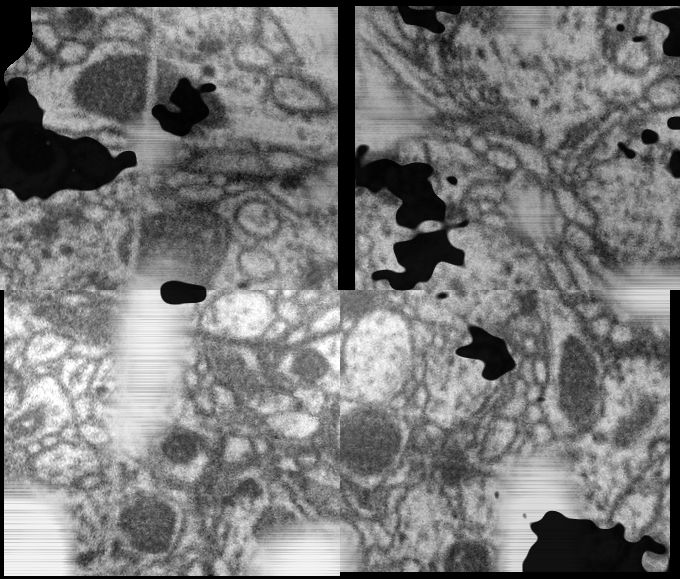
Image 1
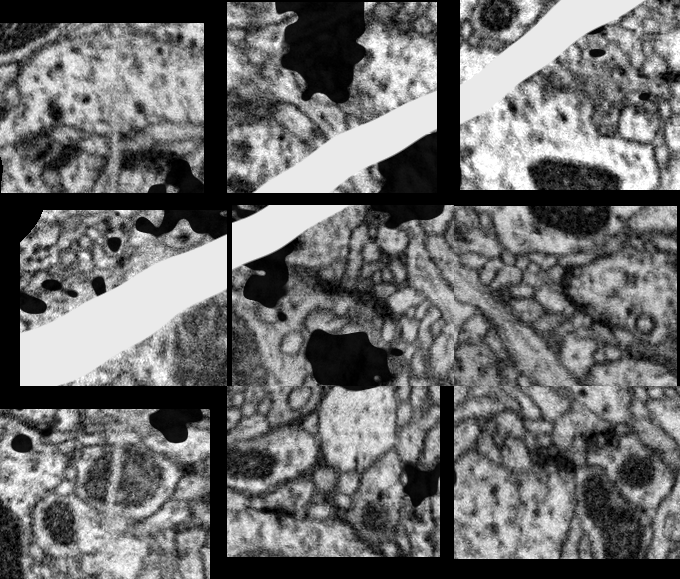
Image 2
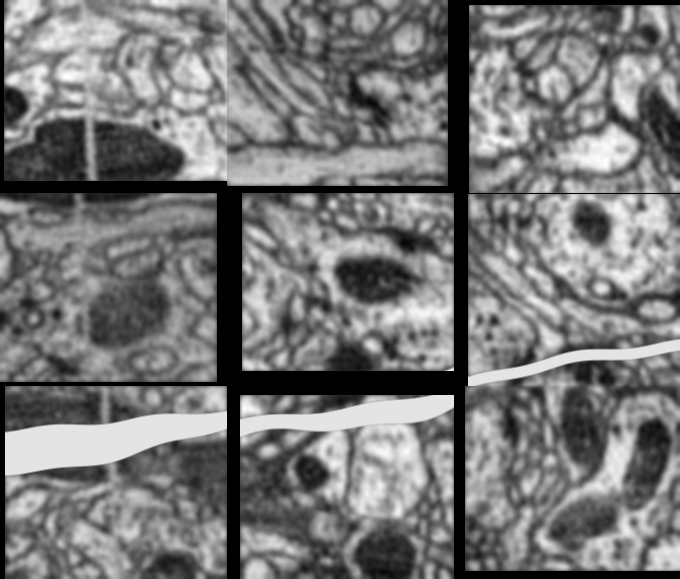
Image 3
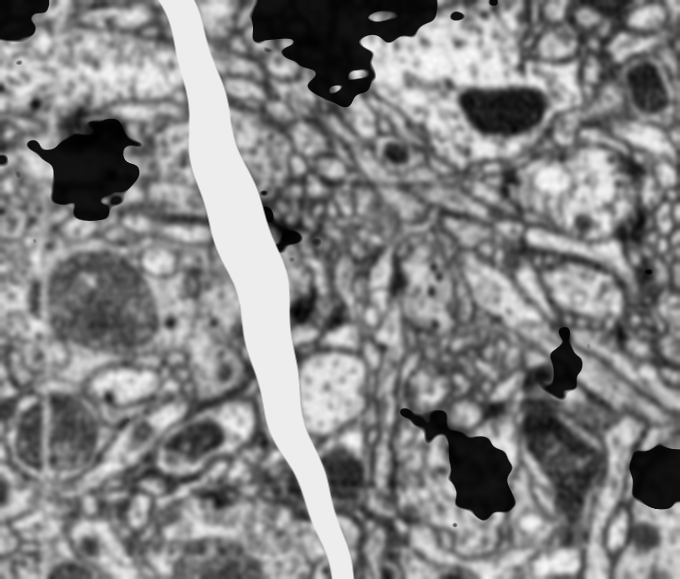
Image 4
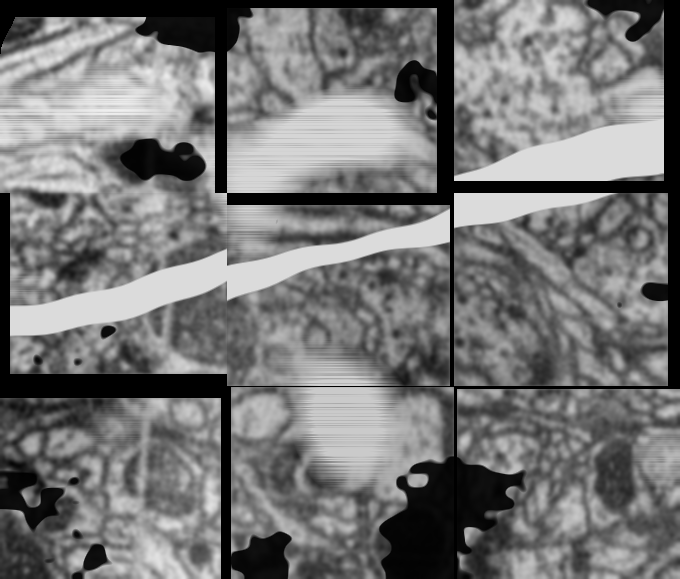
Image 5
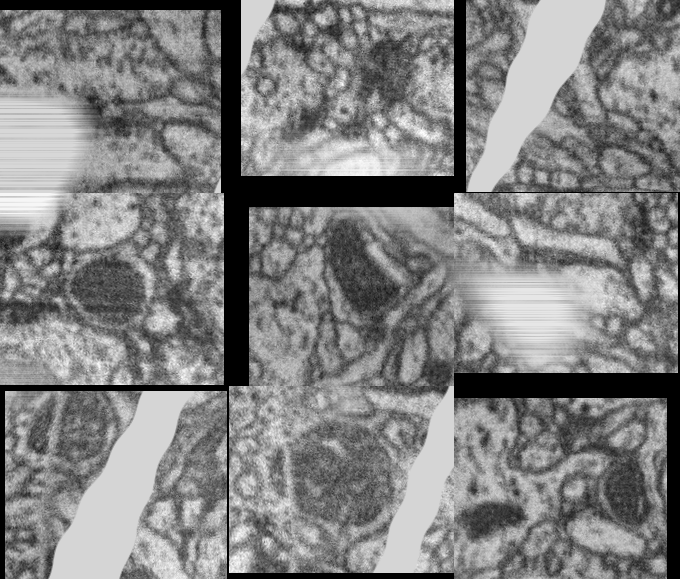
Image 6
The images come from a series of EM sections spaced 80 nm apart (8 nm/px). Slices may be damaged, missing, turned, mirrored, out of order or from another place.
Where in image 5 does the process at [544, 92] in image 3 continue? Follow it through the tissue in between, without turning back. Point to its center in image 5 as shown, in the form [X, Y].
[612, 64]

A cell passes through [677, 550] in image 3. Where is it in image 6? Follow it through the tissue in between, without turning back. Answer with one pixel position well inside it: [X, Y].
[415, 352]

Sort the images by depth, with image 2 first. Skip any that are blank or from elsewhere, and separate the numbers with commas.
2, 4, 6, 5, 1, 3

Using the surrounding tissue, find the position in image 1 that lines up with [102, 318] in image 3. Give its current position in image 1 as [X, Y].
[151, 244]

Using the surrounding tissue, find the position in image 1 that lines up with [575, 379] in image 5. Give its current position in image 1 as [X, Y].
[554, 295]

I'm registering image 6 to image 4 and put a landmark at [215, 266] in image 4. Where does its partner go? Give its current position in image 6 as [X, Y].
[277, 56]

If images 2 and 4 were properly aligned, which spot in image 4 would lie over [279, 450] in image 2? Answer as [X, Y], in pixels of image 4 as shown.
[209, 429]

